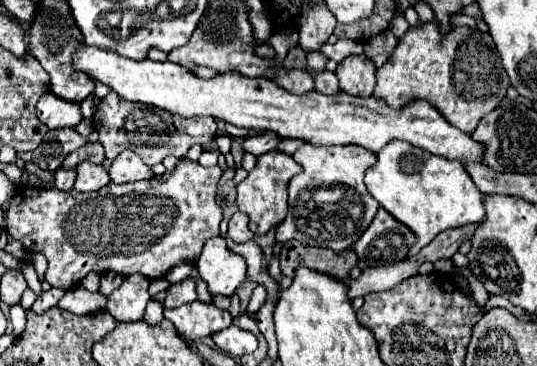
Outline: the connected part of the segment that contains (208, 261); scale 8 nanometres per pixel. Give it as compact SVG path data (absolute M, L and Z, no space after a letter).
M216 236L216 238L210 238L204 248L202 248L202 254L196 262L196 268L198 268L198 274L200 278L208 284L208 290L210 294L222 294L222 296L230 296L238 284L246 278L246 260L232 252L228 246L226 246L226 240L224 236Z

